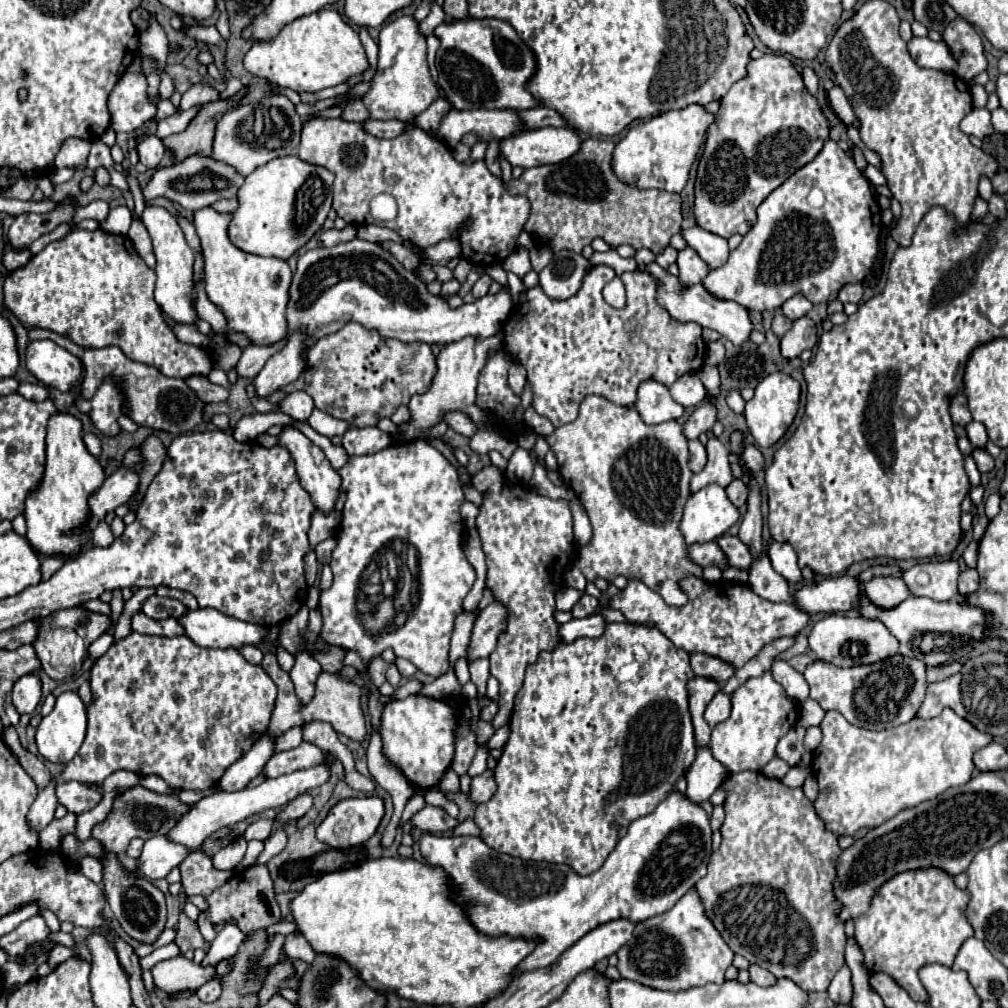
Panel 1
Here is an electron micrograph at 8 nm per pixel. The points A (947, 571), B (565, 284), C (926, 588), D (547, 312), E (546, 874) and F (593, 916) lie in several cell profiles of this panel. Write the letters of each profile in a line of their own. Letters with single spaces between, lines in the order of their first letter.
A C
B
D
E F

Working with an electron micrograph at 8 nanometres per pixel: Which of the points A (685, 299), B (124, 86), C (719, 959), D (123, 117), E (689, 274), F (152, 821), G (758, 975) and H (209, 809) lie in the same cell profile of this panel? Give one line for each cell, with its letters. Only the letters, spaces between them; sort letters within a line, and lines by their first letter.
A
B D
C
E
F
G
H

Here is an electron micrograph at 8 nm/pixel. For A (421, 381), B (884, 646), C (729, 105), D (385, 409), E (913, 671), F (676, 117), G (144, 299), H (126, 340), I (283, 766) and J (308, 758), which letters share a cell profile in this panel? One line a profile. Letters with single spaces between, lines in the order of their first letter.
A D
B
C
E
F
G H
I J

